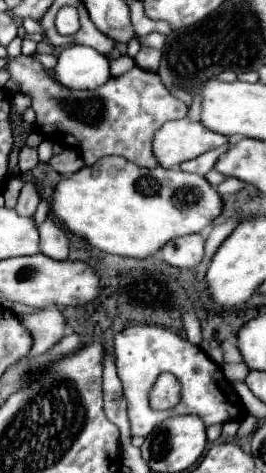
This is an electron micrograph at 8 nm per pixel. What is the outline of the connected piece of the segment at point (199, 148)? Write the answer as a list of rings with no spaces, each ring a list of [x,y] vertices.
[[[190,119],[164,123],[152,141],[154,157],[160,167],[178,167],[180,163],[228,143],[228,137],[204,129]]]

